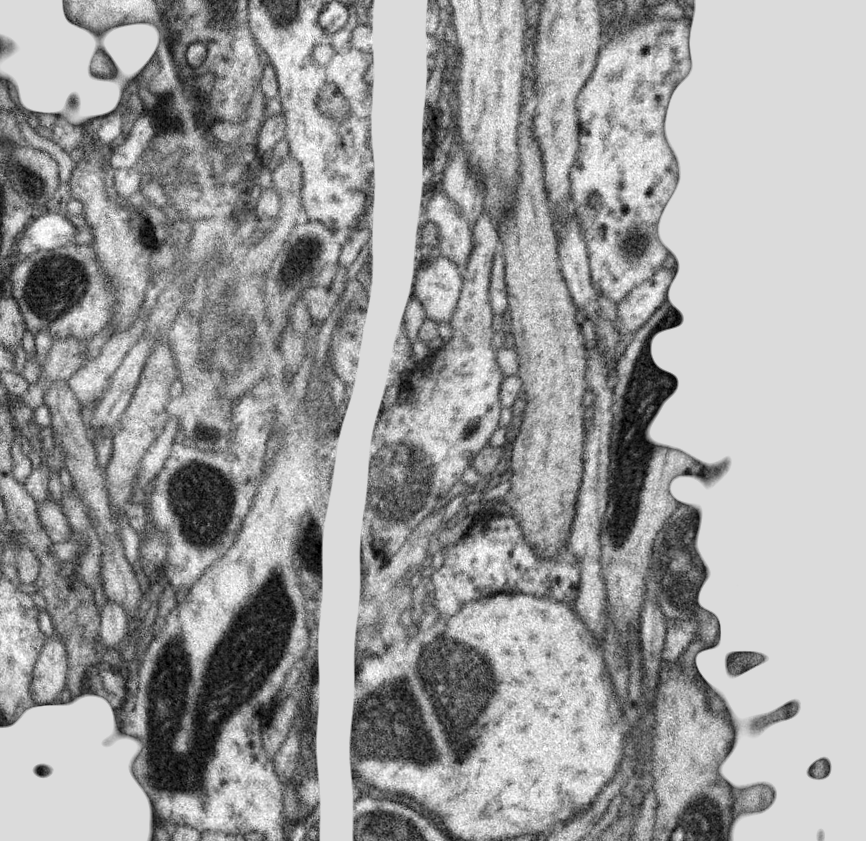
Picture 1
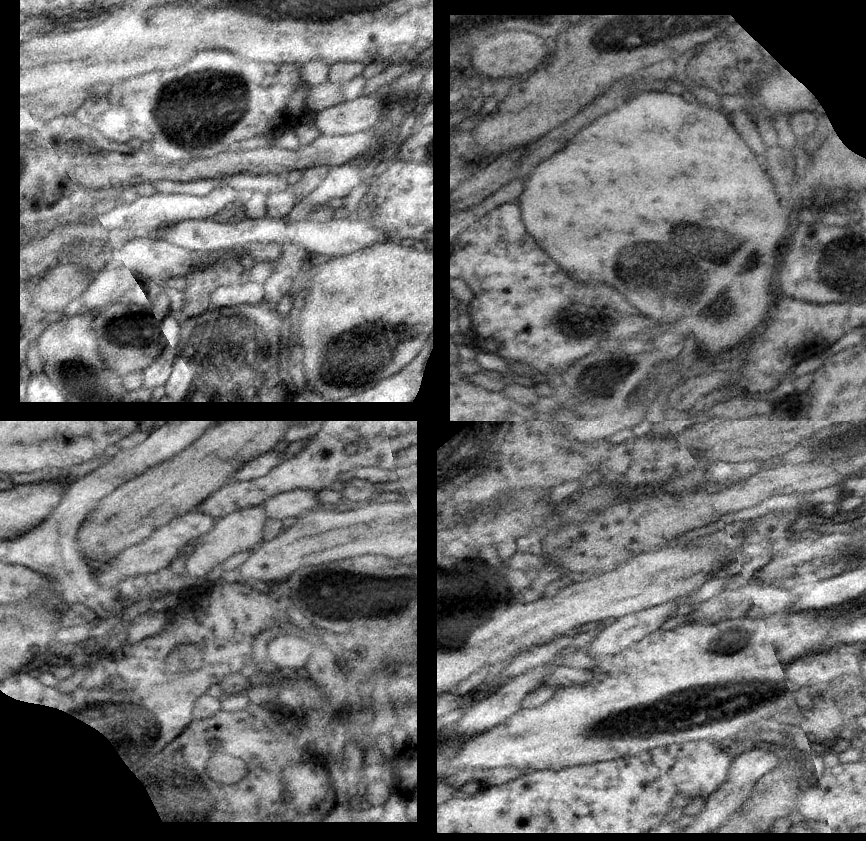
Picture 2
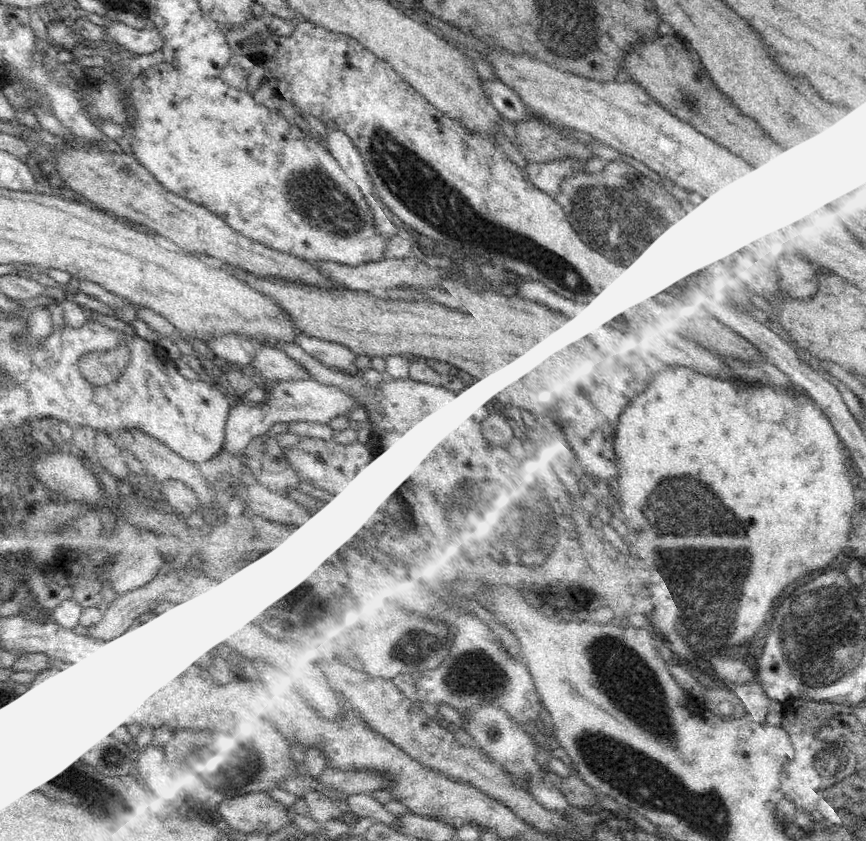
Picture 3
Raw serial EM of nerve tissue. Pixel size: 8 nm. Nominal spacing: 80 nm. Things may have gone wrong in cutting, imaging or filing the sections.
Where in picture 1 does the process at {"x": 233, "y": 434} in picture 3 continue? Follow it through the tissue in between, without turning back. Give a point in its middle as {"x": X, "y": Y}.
{"x": 440, "y": 286}

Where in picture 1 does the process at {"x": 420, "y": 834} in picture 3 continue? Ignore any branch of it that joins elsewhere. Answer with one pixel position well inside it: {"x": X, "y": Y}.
{"x": 53, "y": 521}

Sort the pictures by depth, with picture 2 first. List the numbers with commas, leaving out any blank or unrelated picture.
2, 1, 3

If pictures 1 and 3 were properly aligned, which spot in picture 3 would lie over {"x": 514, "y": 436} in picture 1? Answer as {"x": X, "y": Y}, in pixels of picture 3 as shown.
{"x": 472, "y": 377}

